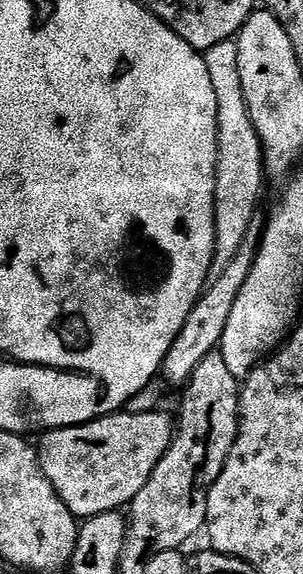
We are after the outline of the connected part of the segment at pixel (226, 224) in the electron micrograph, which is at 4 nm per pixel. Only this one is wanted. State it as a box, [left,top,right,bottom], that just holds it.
[204,41,264,275]

